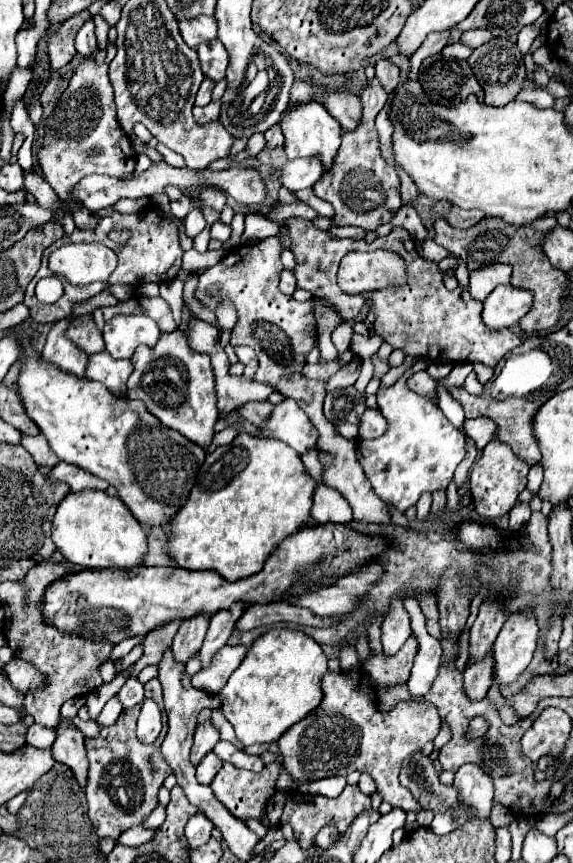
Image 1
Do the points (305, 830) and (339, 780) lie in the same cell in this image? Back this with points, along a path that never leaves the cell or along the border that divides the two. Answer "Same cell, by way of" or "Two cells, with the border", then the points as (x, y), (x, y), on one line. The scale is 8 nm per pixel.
Two cells, with the border (296, 788), (303, 794), (322, 794), (327, 796), (327, 798), (336, 798), (343, 792), (345, 786), (348, 785)

